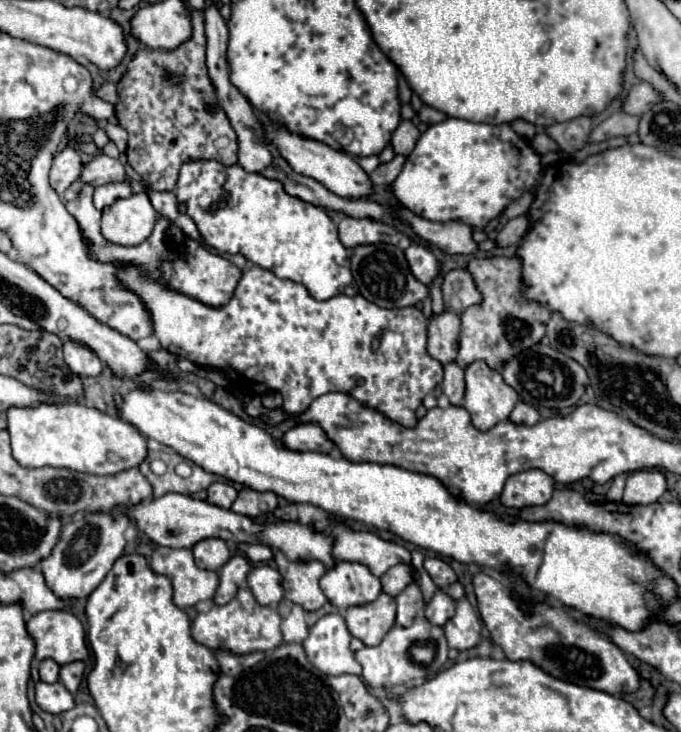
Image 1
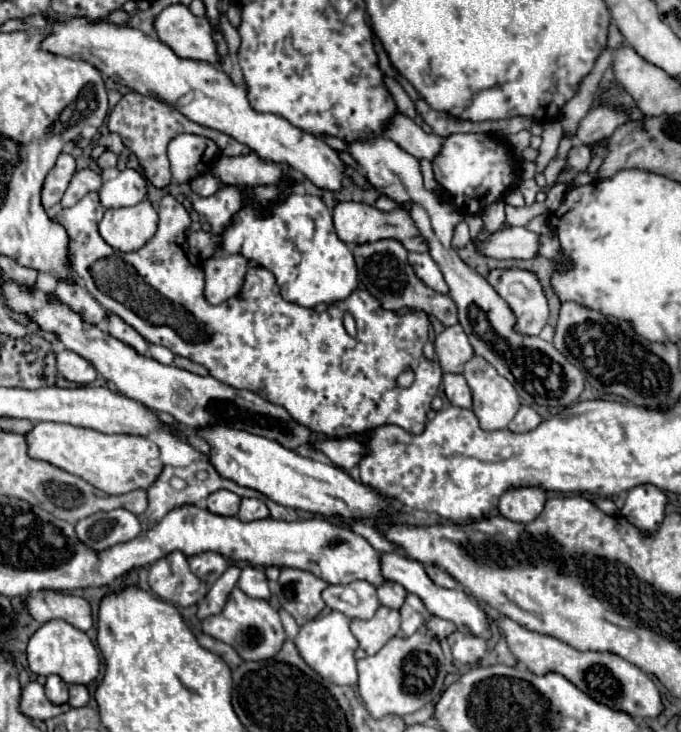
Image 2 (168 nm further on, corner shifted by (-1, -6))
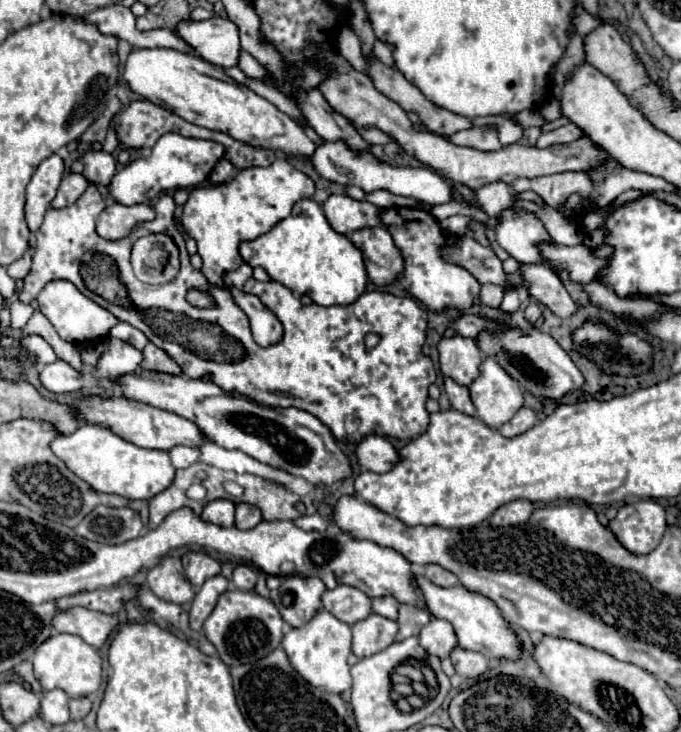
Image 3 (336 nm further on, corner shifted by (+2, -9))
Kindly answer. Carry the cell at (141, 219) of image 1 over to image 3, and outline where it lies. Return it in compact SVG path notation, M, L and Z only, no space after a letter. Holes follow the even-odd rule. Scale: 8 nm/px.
M113 204L105 208L97 220L97 234L105 240L121 240L129 236L129 232L141 224L155 218L155 210L147 204L135 204L135 206L123 206Z

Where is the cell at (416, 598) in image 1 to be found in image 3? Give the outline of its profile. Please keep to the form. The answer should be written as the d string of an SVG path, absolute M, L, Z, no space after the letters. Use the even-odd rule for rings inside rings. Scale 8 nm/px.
M411 604L399 606L399 640L405 640L409 636L417 636L419 630L431 620L431 614L425 608L417 608Z

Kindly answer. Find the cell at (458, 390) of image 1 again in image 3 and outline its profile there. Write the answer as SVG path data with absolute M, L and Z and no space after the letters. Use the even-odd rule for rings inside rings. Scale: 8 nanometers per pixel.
M445 378L445 392L449 396L449 402L451 402L451 408L463 412L463 414L469 414L469 416L475 416L475 406L469 398L469 390L467 386L461 386L457 382L453 382L451 378Z

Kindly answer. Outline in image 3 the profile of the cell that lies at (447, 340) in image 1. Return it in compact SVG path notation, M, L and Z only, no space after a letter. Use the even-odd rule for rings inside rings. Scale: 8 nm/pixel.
M463 336L441 338L437 350L439 368L443 376L449 376L463 386L469 386L475 380L475 376L479 376L479 364L483 358L473 338Z

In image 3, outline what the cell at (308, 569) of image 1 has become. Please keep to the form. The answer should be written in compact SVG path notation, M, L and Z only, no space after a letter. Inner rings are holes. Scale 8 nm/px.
M285 576L279 586L281 594L281 616L291 626L303 626L309 622L315 612L321 608L321 594L325 592L325 584L321 578L311 576Z

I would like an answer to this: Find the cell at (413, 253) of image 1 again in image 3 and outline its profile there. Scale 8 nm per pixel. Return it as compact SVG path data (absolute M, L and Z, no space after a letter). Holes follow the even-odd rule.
M387 208L383 212L385 228L391 232L395 244L403 252L405 260L405 272L401 278L401 286L405 290L421 300L429 310L441 312L445 308L469 308L479 298L479 282L461 266L449 264L441 258L439 252L439 238L445 238L437 218L431 216L431 212L425 212L421 208Z

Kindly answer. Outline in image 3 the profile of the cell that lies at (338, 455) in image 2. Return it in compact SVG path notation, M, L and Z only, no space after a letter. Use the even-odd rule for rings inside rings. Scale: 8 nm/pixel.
M367 436L357 444L357 462L361 468L383 474L395 466L397 450L381 436Z

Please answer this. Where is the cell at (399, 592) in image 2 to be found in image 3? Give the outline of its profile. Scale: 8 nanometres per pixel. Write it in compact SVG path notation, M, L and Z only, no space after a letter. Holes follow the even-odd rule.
M381 596L381 598L373 600L373 612L381 614L385 618L397 620L397 608L399 608L399 602L393 596Z

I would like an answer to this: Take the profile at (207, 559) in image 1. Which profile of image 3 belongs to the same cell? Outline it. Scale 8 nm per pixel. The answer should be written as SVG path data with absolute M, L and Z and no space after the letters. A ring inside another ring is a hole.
M187 552L183 556L183 568L187 580L195 588L201 588L209 578L221 574L221 564L215 558L201 552Z

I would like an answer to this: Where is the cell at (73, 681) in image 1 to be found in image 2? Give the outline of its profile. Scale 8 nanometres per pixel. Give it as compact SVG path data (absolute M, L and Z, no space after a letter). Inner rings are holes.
M72 685L70 687L70 707L84 707L88 705L90 695L84 685Z

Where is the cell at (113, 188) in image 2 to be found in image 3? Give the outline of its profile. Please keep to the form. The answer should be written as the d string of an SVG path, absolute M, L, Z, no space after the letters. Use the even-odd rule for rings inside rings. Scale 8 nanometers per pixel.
M165 134L153 146L151 158L139 158L135 162L129 162L123 170L119 170L113 176L109 184L109 196L123 206L133 206L133 204L149 204L163 190L195 188L207 180L213 166L223 158L223 152L225 150L219 142L185 138L179 134Z

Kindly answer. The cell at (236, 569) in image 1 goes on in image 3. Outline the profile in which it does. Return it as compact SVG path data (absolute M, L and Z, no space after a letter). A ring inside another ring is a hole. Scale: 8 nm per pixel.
M219 574L215 576L215 580L207 580L207 584L203 584L203 588L197 592L191 610L189 610L189 620L191 620L191 628L195 632L199 632L203 628L203 622L209 618L209 614L213 612L217 598L227 590L229 580Z

